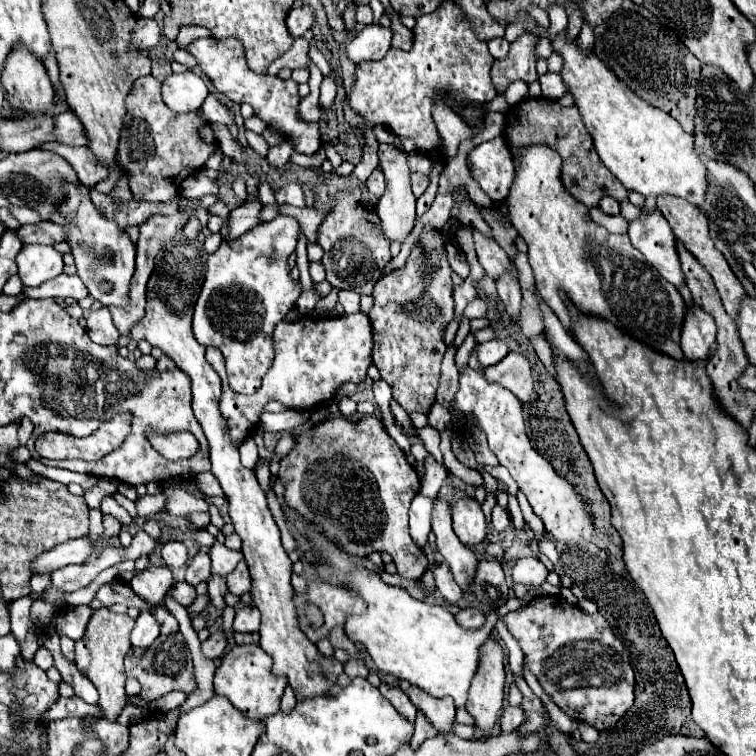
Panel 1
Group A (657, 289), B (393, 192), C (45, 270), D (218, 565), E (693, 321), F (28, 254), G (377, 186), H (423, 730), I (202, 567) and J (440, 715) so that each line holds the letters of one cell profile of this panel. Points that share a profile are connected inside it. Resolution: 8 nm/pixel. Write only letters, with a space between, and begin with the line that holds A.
A
B
C F
D
E
G
H
I
J

